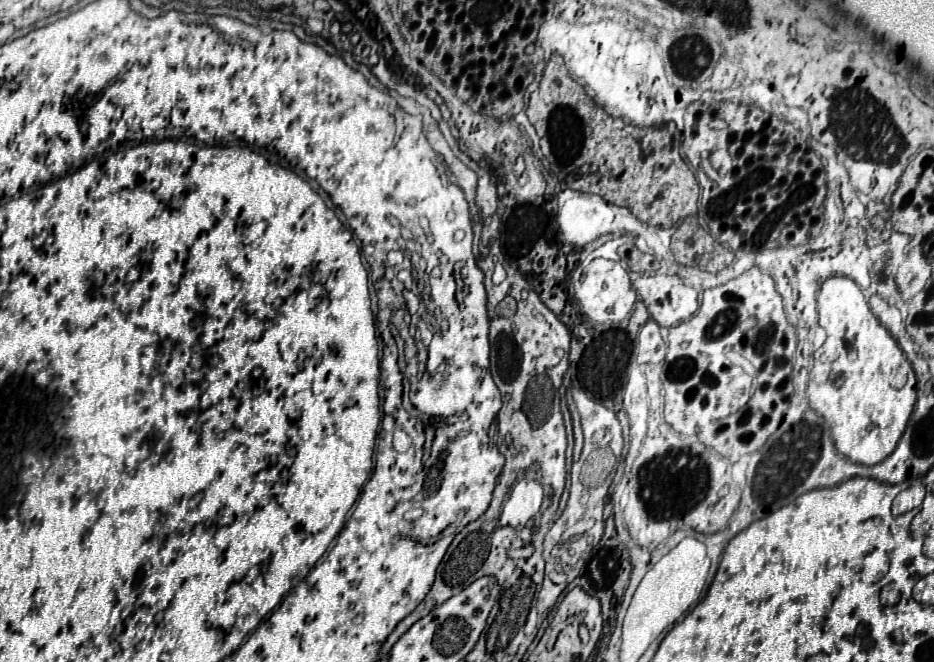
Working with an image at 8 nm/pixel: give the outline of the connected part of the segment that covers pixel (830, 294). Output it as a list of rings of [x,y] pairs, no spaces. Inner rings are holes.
[[[830,277],[822,283],[818,295],[818,315],[820,327],[826,331],[824,345],[814,353],[814,367],[810,371],[808,381],[808,399],[810,407],[828,421],[832,431],[834,447],[850,461],[860,465],[878,465],[882,463],[900,441],[904,427],[910,419],[910,413],[916,403],[916,377],[912,365],[908,363],[902,349],[896,345],[894,337],[878,323],[874,313],[870,311],[864,293],[860,287],[846,277]],[[844,373],[844,385],[834,387],[834,377]]]

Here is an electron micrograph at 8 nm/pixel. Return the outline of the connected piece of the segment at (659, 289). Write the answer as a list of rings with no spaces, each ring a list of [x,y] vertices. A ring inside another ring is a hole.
[[[656,273],[636,279],[634,287],[640,299],[646,303],[650,317],[660,327],[674,327],[698,311],[696,289],[684,285],[678,277]]]

